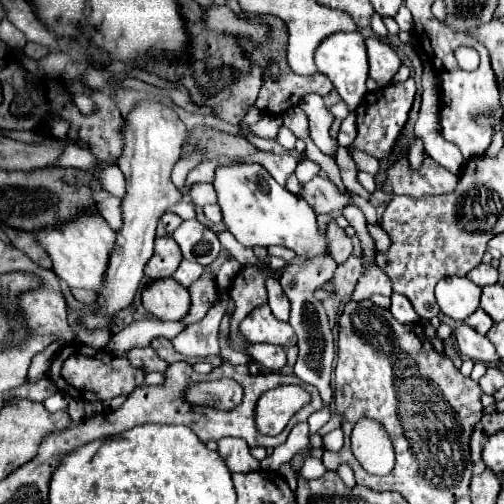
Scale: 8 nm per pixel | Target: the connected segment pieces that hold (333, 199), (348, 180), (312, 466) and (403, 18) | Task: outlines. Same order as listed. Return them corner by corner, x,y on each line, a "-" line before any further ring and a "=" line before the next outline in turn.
315,176
313,180
301,184
301,196
311,204
317,214
333,214
351,202
351,194
341,194
333,182
=
341,146
338,148
335,162
340,170
342,181
346,189
369,200
370,193
365,190
356,179
358,169
347,148
=
307,458
305,464
303,464
303,468
301,468
301,474
303,474
303,476
323,476
325,472
327,472
327,470
325,470
325,466
321,464
319,458
=
401,6
401,8
399,8
399,12
397,12
397,16
395,16
395,22
399,24
399,28
401,28
401,30
409,32
409,30
411,30
411,26
413,26
411,12
409,12
405,6

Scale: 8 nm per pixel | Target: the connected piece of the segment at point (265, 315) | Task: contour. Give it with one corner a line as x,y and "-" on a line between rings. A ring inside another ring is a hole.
267,304
249,312
247,318
239,324
239,330
249,346
267,342
287,348
295,344
295,332
291,330
291,324
277,320

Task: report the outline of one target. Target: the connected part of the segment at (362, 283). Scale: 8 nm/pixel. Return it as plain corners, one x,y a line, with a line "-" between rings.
377,264
367,266
365,274
357,282
357,288
353,292
353,300
365,300
365,298
371,298
373,294
391,296
391,282
387,280
387,276
383,272
379,272

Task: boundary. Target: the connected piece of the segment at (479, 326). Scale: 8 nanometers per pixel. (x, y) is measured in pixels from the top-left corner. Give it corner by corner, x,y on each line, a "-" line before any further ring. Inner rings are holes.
477,308
465,322
467,322
473,330
477,330
479,334
487,334
487,330
493,326
493,320
491,320
481,308

